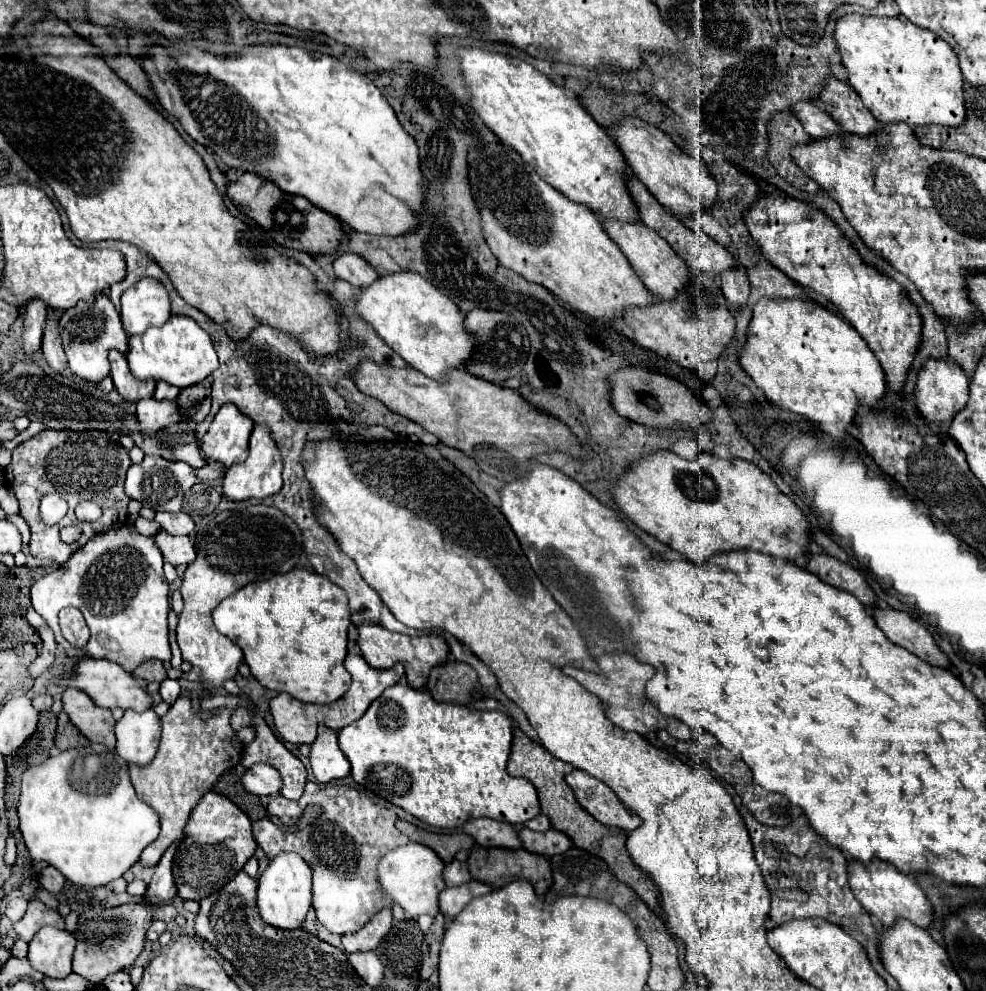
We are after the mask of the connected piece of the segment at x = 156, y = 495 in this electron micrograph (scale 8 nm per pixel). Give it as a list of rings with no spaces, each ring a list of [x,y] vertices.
[[[144,456],[142,464],[140,466],[134,466],[132,470],[140,472],[134,476],[134,480],[128,480],[126,482],[126,492],[130,494],[130,498],[136,498],[140,500],[144,506],[150,506],[150,508],[160,508],[160,510],[166,510],[166,512],[178,512],[182,510],[182,504],[184,504],[184,492],[196,484],[196,476],[194,472],[190,470],[188,464],[184,462],[168,462],[160,456]]]

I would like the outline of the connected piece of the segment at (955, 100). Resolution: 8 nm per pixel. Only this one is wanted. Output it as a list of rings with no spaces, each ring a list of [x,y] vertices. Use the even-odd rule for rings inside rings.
[[[848,14],[836,22],[838,50],[842,64],[850,72],[850,84],[864,100],[866,108],[882,124],[906,122],[908,126],[946,126],[958,128],[966,122],[966,104],[964,104],[964,78],[958,66],[958,58],[948,42],[936,34],[908,22],[902,18],[878,18]]]

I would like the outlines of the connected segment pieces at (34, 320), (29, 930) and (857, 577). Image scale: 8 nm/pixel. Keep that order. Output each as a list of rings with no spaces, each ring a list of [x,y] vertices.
[[[32,300],[26,304],[26,320],[24,320],[24,352],[34,354],[42,344],[42,334],[46,326],[46,304],[42,300]]]
[[[30,900],[24,918],[14,924],[14,930],[16,930],[16,934],[18,934],[22,940],[30,942],[30,940],[34,938],[34,934],[36,934],[42,926],[64,928],[64,918],[58,914],[58,910],[48,908],[44,902],[40,902],[40,900]]]
[[[810,554],[808,556],[808,570],[822,578],[822,582],[832,584],[834,588],[846,590],[854,594],[866,608],[876,606],[876,598],[868,582],[862,578],[862,574],[852,568],[850,564],[844,564],[828,554]]]

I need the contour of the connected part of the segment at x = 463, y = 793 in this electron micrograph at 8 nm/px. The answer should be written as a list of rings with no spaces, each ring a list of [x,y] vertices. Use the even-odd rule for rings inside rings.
[[[394,684],[370,704],[360,720],[342,728],[338,734],[340,750],[352,764],[352,778],[366,790],[390,800],[430,826],[458,828],[466,820],[480,816],[522,826],[540,814],[536,788],[528,780],[514,778],[506,772],[512,746],[512,722],[502,712],[482,712],[454,702],[436,702],[428,690]]]

